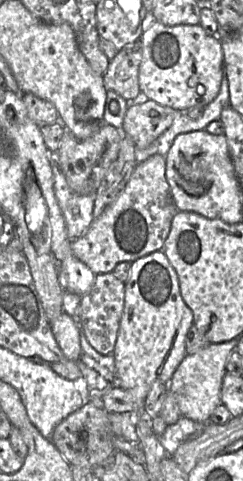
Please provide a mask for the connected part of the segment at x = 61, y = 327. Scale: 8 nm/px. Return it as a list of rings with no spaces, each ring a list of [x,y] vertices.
[[[63,312],[50,322],[52,333],[66,359],[78,361],[82,352],[80,345],[81,328],[76,318]]]

